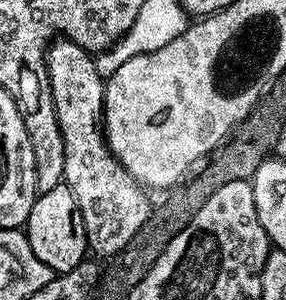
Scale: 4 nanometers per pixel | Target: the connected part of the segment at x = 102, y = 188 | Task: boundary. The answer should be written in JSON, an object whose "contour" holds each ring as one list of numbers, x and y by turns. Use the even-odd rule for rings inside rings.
{"contour":[[56,40,49,45,46,61,54,112,58,116,58,128,66,148,63,185,68,186,70,192,74,192,74,200,78,200,89,251,93,255,119,255,148,219,149,195,108,150,104,137,105,79,96,71,95,57,78,44]]}

